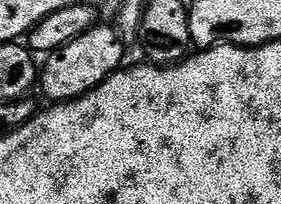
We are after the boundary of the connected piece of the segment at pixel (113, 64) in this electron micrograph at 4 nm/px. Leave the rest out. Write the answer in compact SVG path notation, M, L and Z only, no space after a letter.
M97 23L95 28L86 30L86 34L74 38L56 52L47 53L45 60L48 61L45 64L43 61L42 71L38 76L39 91L44 91L52 102L77 100L79 96L85 96L90 90L97 88L106 77L120 71L125 63L124 49L126 44L111 23Z

